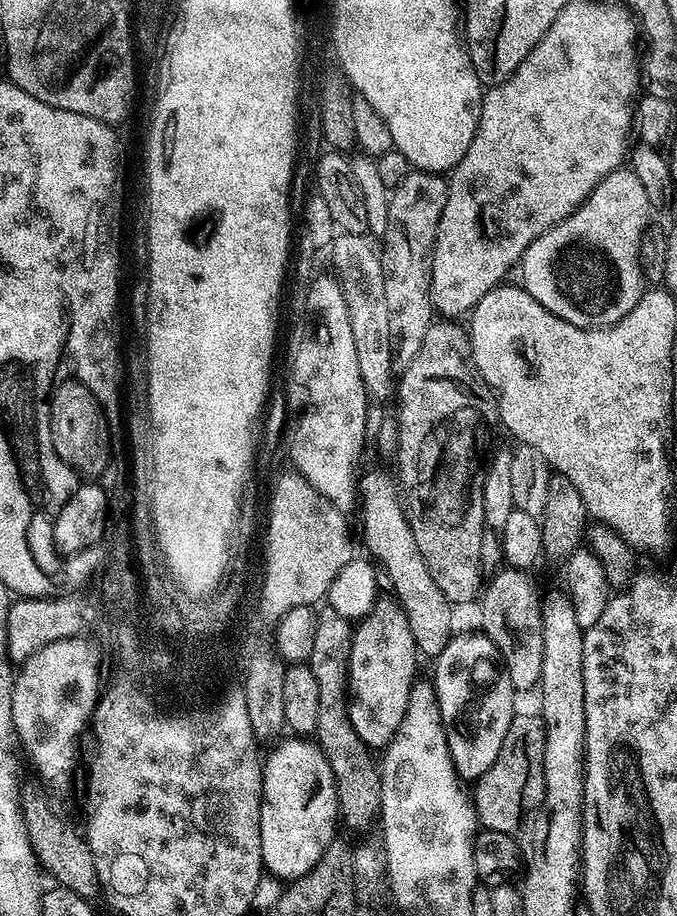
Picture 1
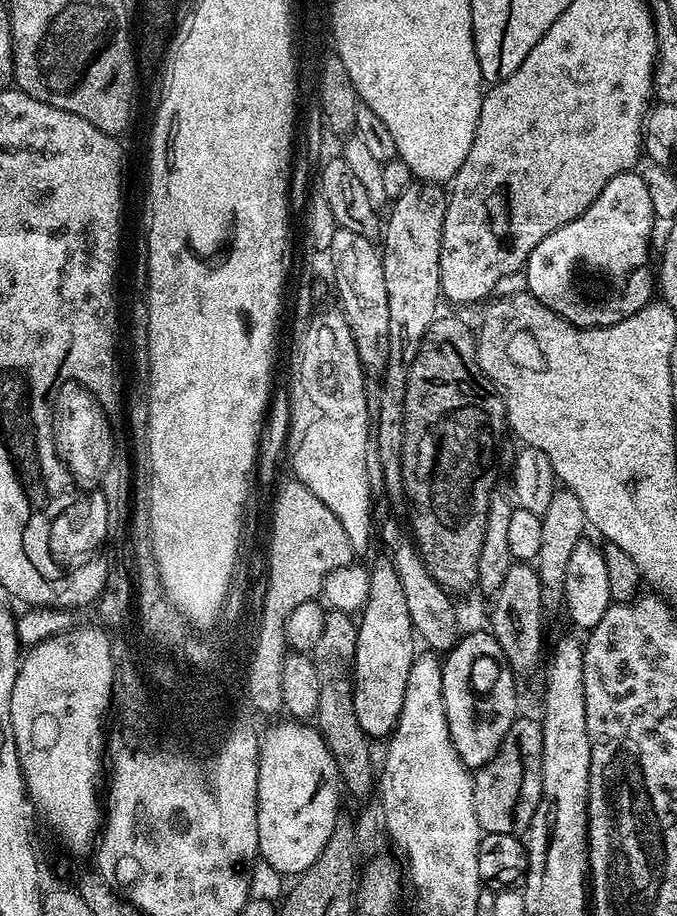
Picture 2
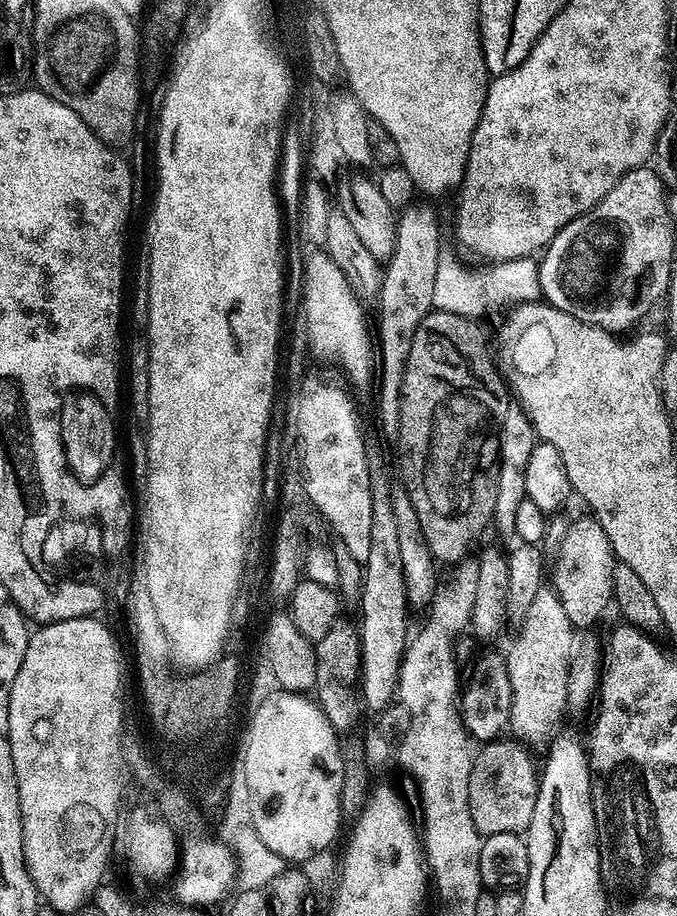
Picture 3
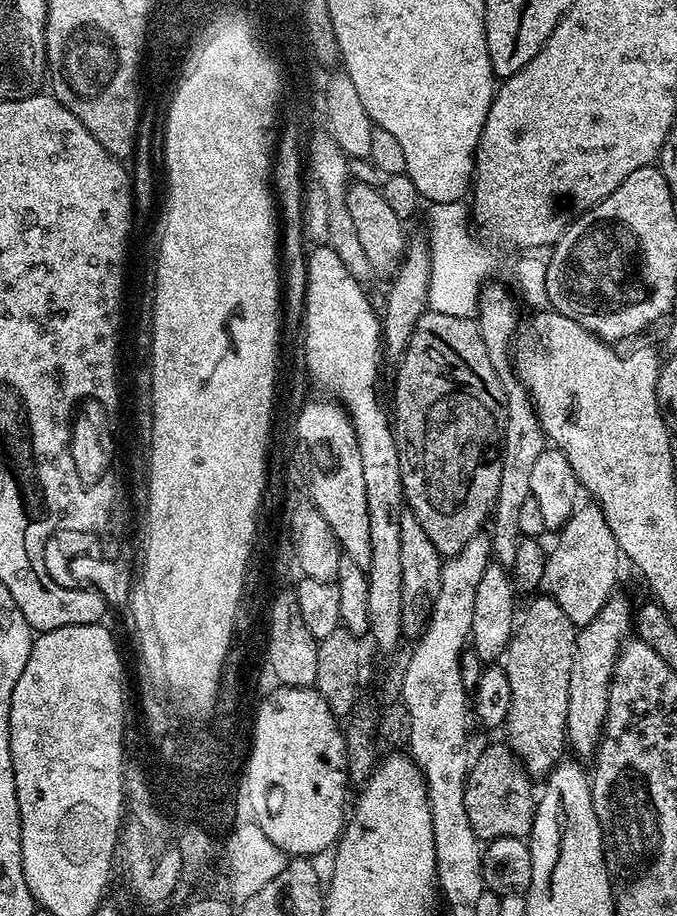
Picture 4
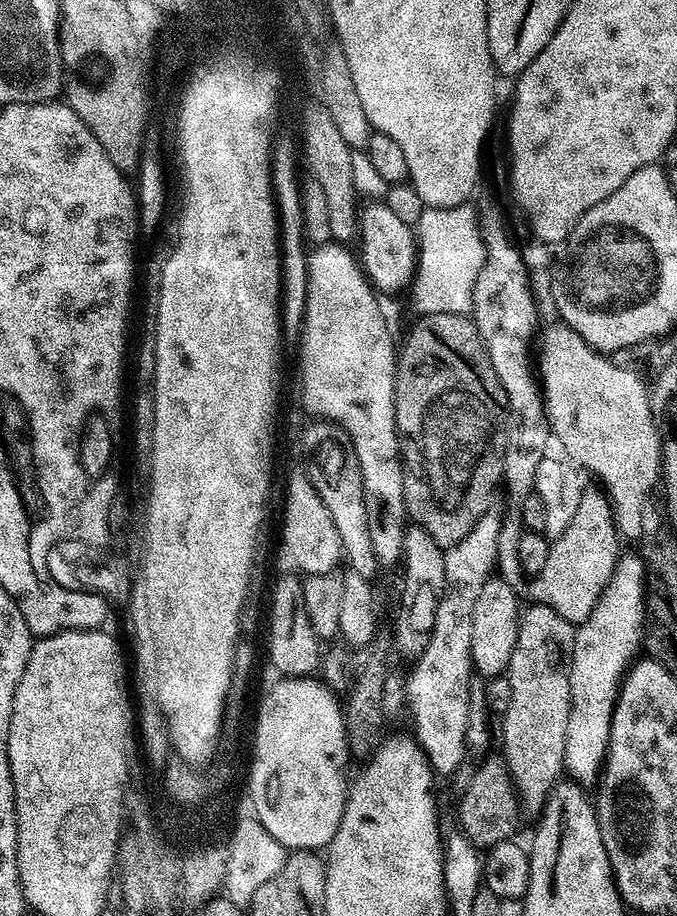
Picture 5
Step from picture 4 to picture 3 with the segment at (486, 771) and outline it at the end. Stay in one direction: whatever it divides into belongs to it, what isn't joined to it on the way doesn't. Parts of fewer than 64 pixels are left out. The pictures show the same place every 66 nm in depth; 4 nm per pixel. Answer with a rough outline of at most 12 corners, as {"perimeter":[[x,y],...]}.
{"perimeter":[[498,738],[473,759],[474,826],[525,833],[539,788],[521,741]]}

